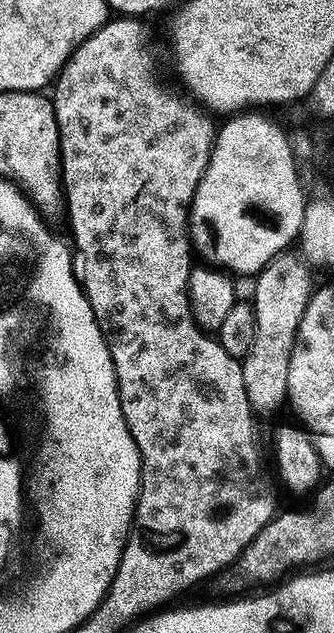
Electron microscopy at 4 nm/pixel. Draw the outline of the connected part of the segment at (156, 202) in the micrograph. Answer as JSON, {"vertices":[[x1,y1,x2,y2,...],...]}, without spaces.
{"vertices":[[114,17,114,18,111,18,111,20,110,20,110,22,108,22,108,23,105,23,105,25,104,25,104,26,103,26,103,27,102,27,102,28,101,28,101,29,100,29,100,30,98,30,98,31,97,31,97,32,96,32,96,34,95,34,95,35,93,35,93,37,92,37,92,38,90,38,90,40,88,40,88,42,87,42,87,43,85,43,85,44,84,44,84,46,82,46,82,47,79,47,79,48,78,48,78,50,77,50,77,51,75,51,75,53,74,53,74,55,73,55,73,56,72,56,72,58,71,58,71,59,70,59,70,60,69,60,69,61,68,61,68,62,66,62,66,68,65,68,65,69,63,69,63,70,62,70,62,73,61,73,61,75,59,75,59,76,58,76,58,78,57,78,57,80,56,80,56,86,55,86,55,87,54,87,54,88,53,88,53,91,54,91,54,90,55,90,55,91,54,91,54,95,53,95,53,94,52,94,52,102,53,102,53,104,54,104,54,112,55,112,55,113,56,113,56,121,57,121,57,122,58,122,58,128,59,128,59,129,60,129,60,149,61,149,61,150,62,150,62,186,63,186,63,188,64,188,64,190,65,190,65,193,66,193,66,206,67,206,67,208,68,208,68,220,69,220,69,219,70,219,70,225,71,225,71,227,70,227,70,229,71,229,71,231,72,231,72,232,73,232,73,233,74,233,74,243,73,243,73,239,72,239,72,247,73,247,73,250,74,250,74,252,73,252,73,255,72,255,72,258,73,258,73,261,74,261,74,276,76,276,76,278,77,278,77,279,78,279,78,282,79,282,79,284,80,284,80,287,81,287,81,290,83,290,83,291,85,291,85,292,86,292,86,300,88,300,88,301,89,301,89,302,90,302,90,304,91,304,91,305,92,305,92,312,94,312,94,313,95,313,95,317,96,317,96,321,97,321,97,322,98,322,98,324,99,324,99,325,100,325,100,329,101,329,101,330,102,330,102,336,104,336,104,337,105,337,105,338,106,338,106,344,107,344,107,345,108,345,108,349,109,349,109,350,110,350,110,356,111,356,111,357,112,357,112,361,113,361,113,362,114,362,114,372,115,372,115,373,116,373,116,377,117,377,117,378,118,378,118,396,119,396,119,397,120,397,120,405,121,405,121,406,122,406,122,412,123,412,123,413,124,413,124,421,125,421,125,422,126,422,126,424,127,424,127,425,128,425,128,429,129,429,129,430,130,430,130,432,131,432,131,433,132,433,132,437,133,437,133,438,134,438,134,440,135,440,135,441,136,441,136,449,140,449,140,457,141,457,141,458,142,458,142,484,141,484,141,485,140,485,140,493,139,493,139,494,138,494,138,507,137,507,137,508,136,508,136,509,135,509,135,515,134,515,134,523,133,523,133,527,132,527,132,528,131,528,131,530,130,530,130,538,129,538,129,539,128,539,128,541,127,541,127,545,126,545,126,548,125,548,125,549,124,549,124,551,123,551,123,559,122,559,122,560,121,560,121,561,120,561,120,565,119,565,119,569,120,569,120,570,122,570,122,595,146,595,146,617,149,617,149,616,151,616,151,615,153,615,153,614,155,614,155,613,157,613,157,612,159,612,159,611,161,611,161,610,163,610,163,608,165,608,165,607,166,607,166,606,167,606,167,605,170,605,170,604,173,604,173,603,174,603,174,602,175,602,175,601,178,601,178,600,174,600,174,601,173,601,173,599,178,599,178,598,180,598,180,597,181,597,181,595,182,595,182,594,184,594,184,593,185,593,185,591,190,591,190,590,192,590,192,589,193,589,193,587,194,587,194,586,196,586,196,585,197,585,197,583,202,583,202,582,204,582,204,581,205,581,205,579,210,579,210,578,211,578,211,579,210,579,210,580,213,580,213,579,214,579,214,578,215,578,215,577,217,577,217,576,219,576,219,575,221,575,221,574,222,574,222,572,224,572,224,571,226,571,226,570,228,570,228,569,229,569,229,567,230,567,230,566,232,566,232,565,233,565,233,564,234,564,234,563,235,563,235,562,236,562,236,561,237,561,237,560,238,560,238,559,239,559,239,557,241,557,241,555,243,555,243,553,245,553,245,551,246,551,246,550,247,550,247,549,248,549,248,545,252,545,252,541,256,541,256,537,260,537,260,533,261,533,261,532,262,532,262,531,263,531,263,529,264,529,264,528,265,528,265,527,267,527,267,525,268,525,268,524,269,524,269,523,273,523,273,522,274,522,274,520,275,520,275,518,276,518,276,516,277,516,277,515,278,515,278,514,279,514,279,511,280,511,280,506,279,506,279,507,278,507,278,499,277,499,277,497,276,497,276,496,274,496,274,491,273,491,273,489,272,489,272,488,270,488,270,487,266,487,266,475,265,475,265,473,264,473,264,472,262,472,262,451,261,451,261,449,260,449,260,448,258,448,258,423,259,423,259,420,258,420,258,419,257,419,257,418,256,418,256,416,255,416,255,414,254,414,254,410,253,410,253,409,252,409,252,405,251,405,251,404,250,404,250,402,249,402,249,401,248,401,248,388,247,388,247,386,245,386,245,385,244,385,244,369,243,369,243,368,242,368,242,364,243,364,243,360,240,360,240,359,233,359,233,357,231,357,231,356,230,356,230,354,229,354,229,353,228,353,228,352,227,352,227,351,226,351,226,350,225,350,225,349,224,349,224,348,223,348,223,347,222,347,222,344,221,344,221,342,219,342,219,340,218,340,218,339,217,339,217,338,215,338,215,336,214,336,214,335,213,335,213,334,210,334,210,333,207,333,207,332,205,332,205,331,203,331,203,330,202,330,202,327,201,327,201,326,200,326,200,325,199,325,199,324,198,324,198,322,197,322,197,321,196,321,196,317,195,317,195,316,194,316,194,314,193,314,193,313,192,313,192,305,191,305,191,304,190,304,190,273,191,273,191,270,192,270,192,262,191,262,191,263,190,263,190,255,191,255,191,256,192,256,192,244,191,244,191,241,190,241,190,210,191,210,191,209,192,209,192,205,193,205,193,204,194,204,194,198,195,198,195,197,196,197,196,193,197,193,197,192,198,192,198,190,199,190,199,189,200,189,200,185,201,185,201,184,202,184,202,182,203,182,203,181,204,181,204,177,205,177,205,176,206,176,206,170,207,170,207,169,208,169,208,165,209,165,209,164,210,164,210,158,211,158,211,157,212,157,212,153,213,153,213,152,214,152,214,141,215,141,215,139,217,139,217,137,218,137,218,132,219,132,219,128,218,128,218,127,217,127,217,126,216,126,216,123,215,123,215,127,214,127,214,123,213,123,213,121,214,121,214,122,215,122,215,120,214,120,214,119,213,119,213,118,211,118,211,116,210,116,210,115,209,115,209,114,207,114,207,112,206,112,206,111,205,111,205,110,203,110,203,108,202,108,202,107,201,107,201,106,199,106,199,104,198,104,198,103,197,103,197,102,194,102,194,101,191,101,191,100,190,100,190,99,189,99,189,98,187,98,187,96,186,96,186,95,185,95,185,94,182,94,182,95,183,95,183,96,182,96,182,95,177,95,177,93,176,93,176,92,174,92,174,91,169,91,169,89,168,89,168,88,166,88,166,83,165,83,165,81,164,81,164,80,162,80,162,79,161,79,161,77,160,77,160,76,158,76,158,59,157,59,157,57,156,57,156,56,154,56,154,55,153,55,153,53,152,53,152,52,150,52,150,31,149,31,149,29,148,29,148,28,146,28,146,27,145,27,145,25,144,25,144,24,142,24,142,23,145,23,145,22,142,22,142,21,139,21,139,20,138,20,138,19,137,19,137,18,134,18,134,17]]}

